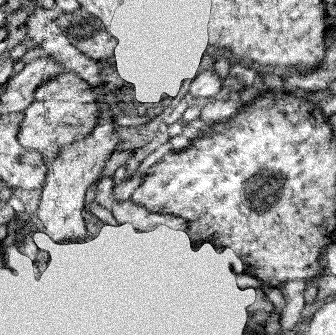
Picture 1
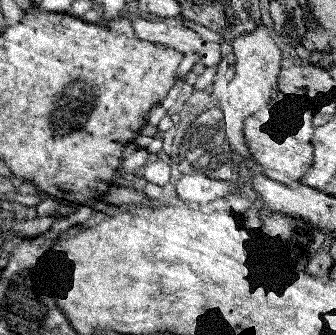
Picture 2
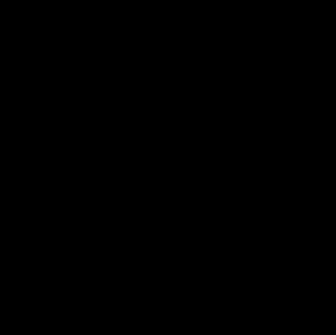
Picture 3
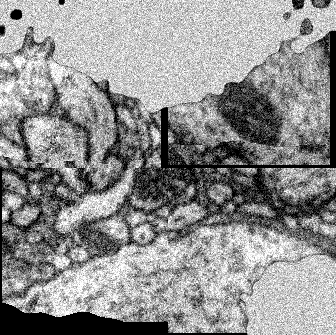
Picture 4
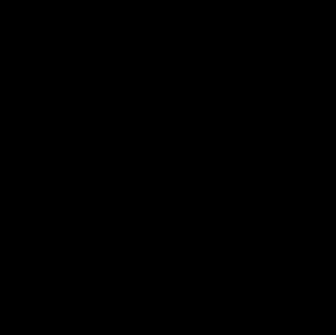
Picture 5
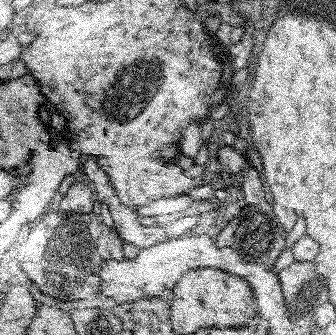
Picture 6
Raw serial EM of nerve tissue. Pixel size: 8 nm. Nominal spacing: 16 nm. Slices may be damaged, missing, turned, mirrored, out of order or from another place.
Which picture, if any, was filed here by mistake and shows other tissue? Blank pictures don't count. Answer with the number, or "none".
none

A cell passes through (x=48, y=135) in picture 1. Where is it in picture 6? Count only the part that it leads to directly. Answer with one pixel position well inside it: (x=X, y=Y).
(x=204, y=296)

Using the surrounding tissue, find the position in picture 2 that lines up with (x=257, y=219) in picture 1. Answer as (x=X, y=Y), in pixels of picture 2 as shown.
(x=69, y=74)

